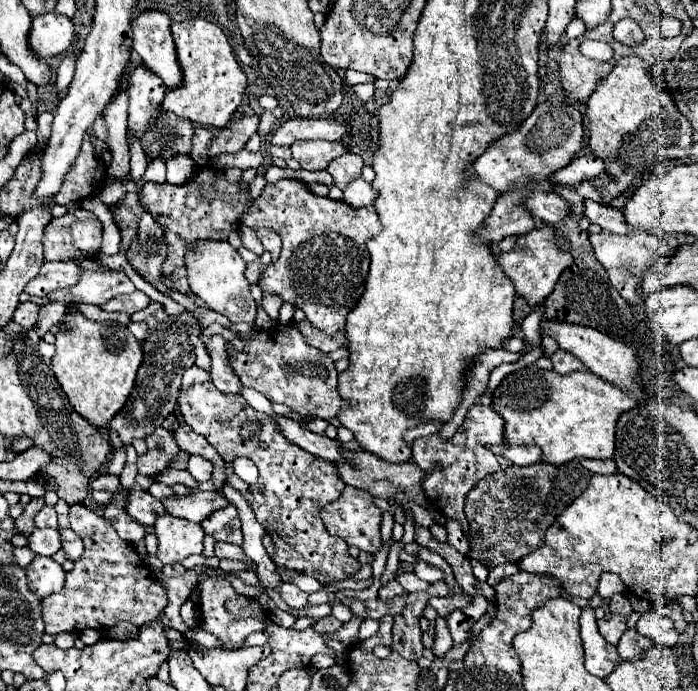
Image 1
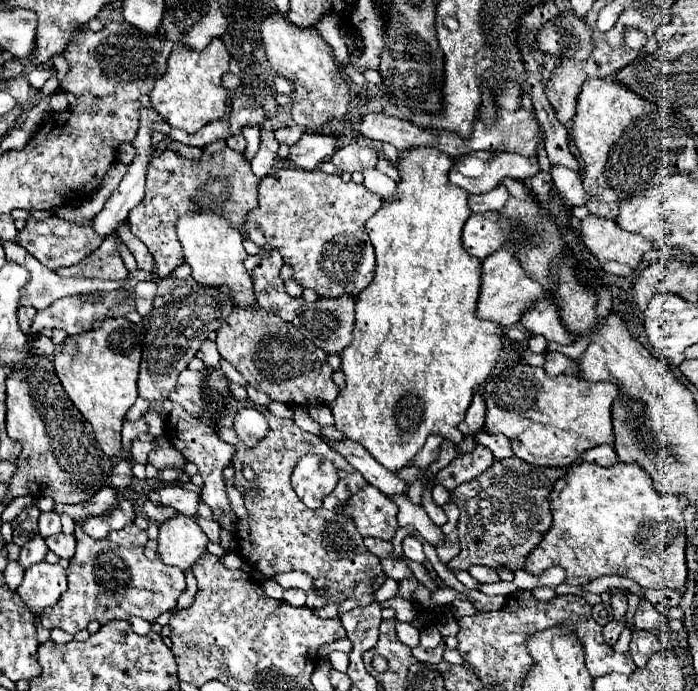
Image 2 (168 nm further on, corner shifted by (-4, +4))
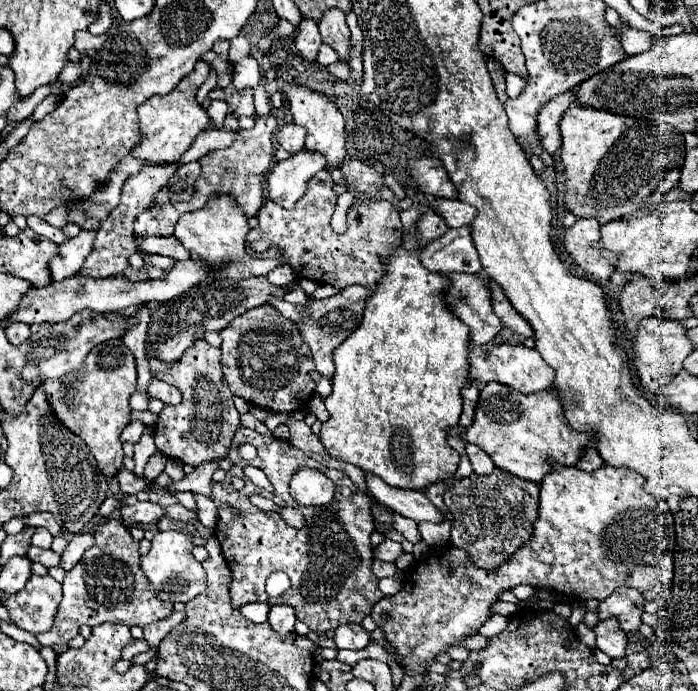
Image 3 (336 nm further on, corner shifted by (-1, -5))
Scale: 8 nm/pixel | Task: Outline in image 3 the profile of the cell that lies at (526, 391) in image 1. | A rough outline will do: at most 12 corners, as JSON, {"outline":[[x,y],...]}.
{"outline":[[483,386],[461,438],[535,484],[575,466],[591,434],[551,390]]}

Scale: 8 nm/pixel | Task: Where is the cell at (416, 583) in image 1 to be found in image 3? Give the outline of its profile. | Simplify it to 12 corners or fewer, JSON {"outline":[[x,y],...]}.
{"outline":[[373,560],[371,566],[377,578],[395,576],[397,568],[391,562]]}

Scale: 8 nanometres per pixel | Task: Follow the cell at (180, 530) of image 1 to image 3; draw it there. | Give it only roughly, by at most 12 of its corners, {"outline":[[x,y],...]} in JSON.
{"outline":[[157,532],[141,570],[163,602],[205,588],[191,536]]}

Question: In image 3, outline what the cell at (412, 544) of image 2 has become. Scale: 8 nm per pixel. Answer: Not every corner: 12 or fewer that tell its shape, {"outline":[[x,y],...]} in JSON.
{"outline":[[385,538],[373,550],[375,558],[393,562],[399,556],[399,542]]}

